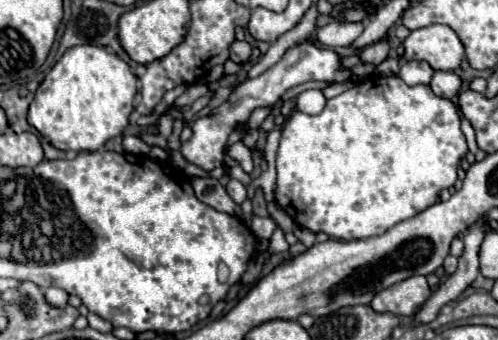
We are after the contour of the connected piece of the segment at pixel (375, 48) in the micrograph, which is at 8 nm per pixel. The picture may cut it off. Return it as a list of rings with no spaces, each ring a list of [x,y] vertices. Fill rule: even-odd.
[[[382,38],[380,42],[370,44],[370,46],[366,46],[366,48],[360,52],[360,62],[362,62],[362,64],[372,64],[372,66],[376,66],[376,64],[380,64],[386,56],[388,56],[388,44],[386,44],[386,38]]]

